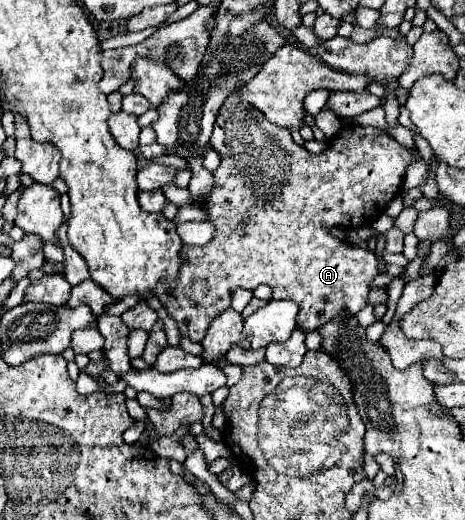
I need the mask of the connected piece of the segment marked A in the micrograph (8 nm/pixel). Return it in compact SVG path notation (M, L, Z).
M239 82L239 86L225 98L211 136L211 146L221 154L221 166L215 172L217 188L205 202L209 220L215 224L215 238L207 246L183 244L177 278L155 286L155 296L169 318L177 322L179 334L191 342L203 340L209 322L231 304L233 288L253 290L259 284L269 284L275 300L291 300L299 306L297 326L307 332L319 330L343 310L357 314L365 308L371 282L379 274L377 256L365 254L365 250L355 246L341 246L341 240L333 238L327 228L339 226L353 230L357 226L371 226L387 210L387 204L399 196L409 164L421 158L417 148L409 150L387 132L359 124L345 126L333 136L325 152L313 156L293 142L289 130L275 126L265 114L239 98L239 90L245 84L247 82Z

